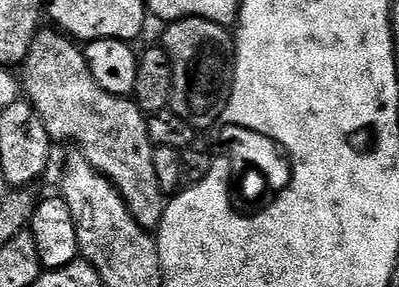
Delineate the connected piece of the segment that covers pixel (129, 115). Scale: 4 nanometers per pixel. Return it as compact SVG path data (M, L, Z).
M39 30L32 50L28 50L20 65L25 99L40 114L40 122L44 122L51 141L67 140L75 144L81 156L114 183L138 225L157 230L164 218L168 196L160 190L160 181L156 179L155 147L148 134L147 113L133 99L108 94L96 82L85 51L71 37L58 30L46 31Z

